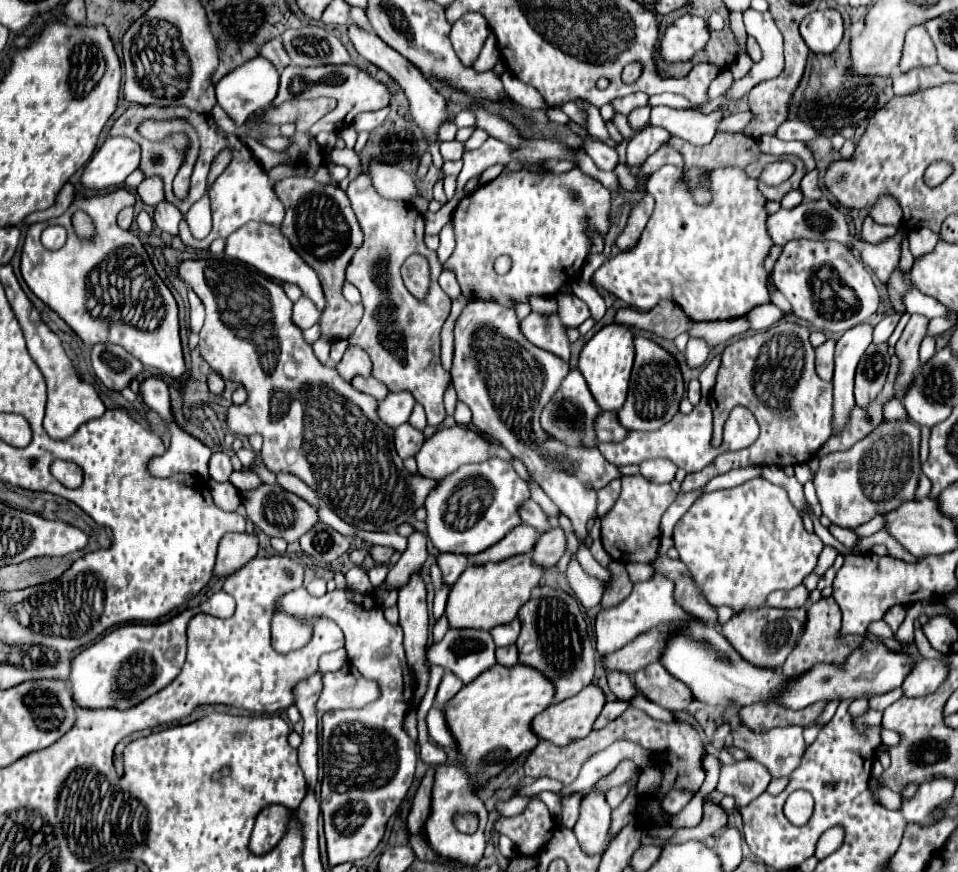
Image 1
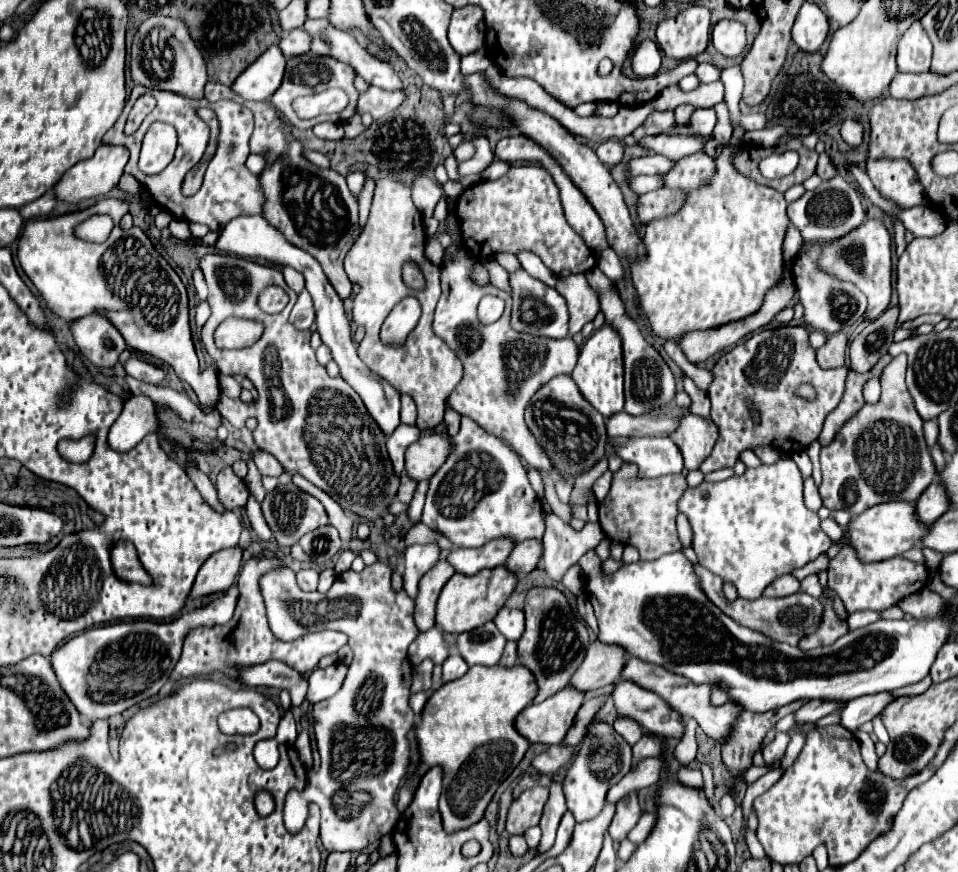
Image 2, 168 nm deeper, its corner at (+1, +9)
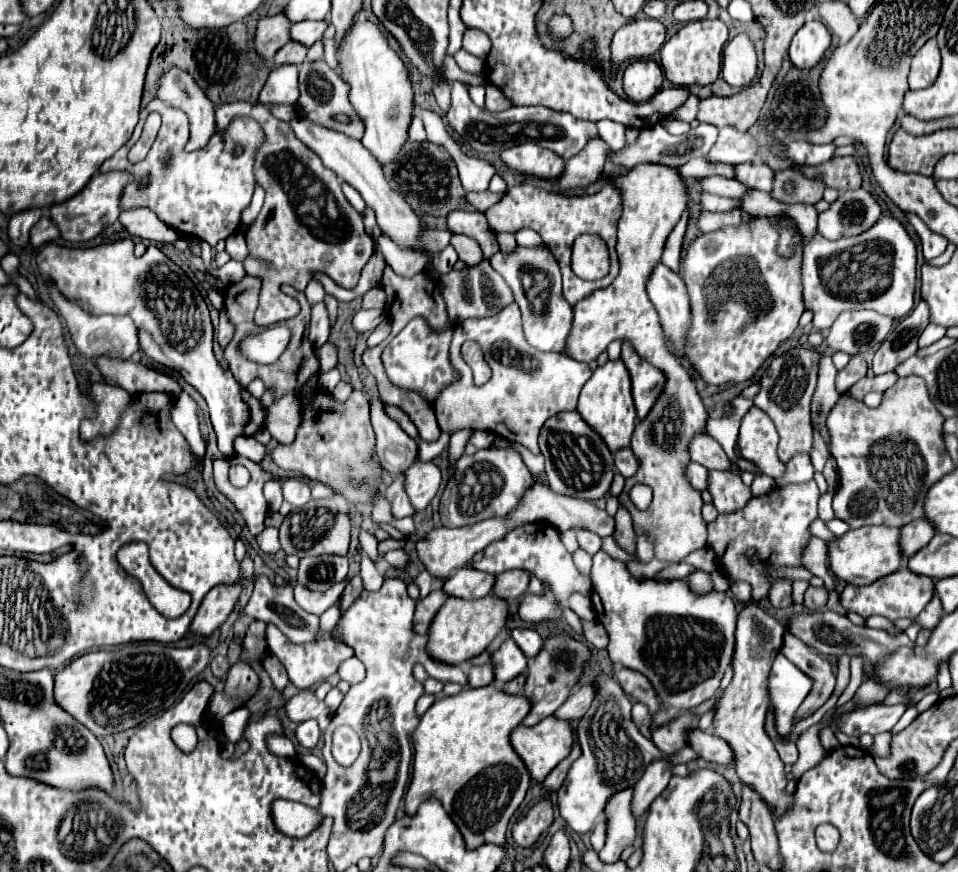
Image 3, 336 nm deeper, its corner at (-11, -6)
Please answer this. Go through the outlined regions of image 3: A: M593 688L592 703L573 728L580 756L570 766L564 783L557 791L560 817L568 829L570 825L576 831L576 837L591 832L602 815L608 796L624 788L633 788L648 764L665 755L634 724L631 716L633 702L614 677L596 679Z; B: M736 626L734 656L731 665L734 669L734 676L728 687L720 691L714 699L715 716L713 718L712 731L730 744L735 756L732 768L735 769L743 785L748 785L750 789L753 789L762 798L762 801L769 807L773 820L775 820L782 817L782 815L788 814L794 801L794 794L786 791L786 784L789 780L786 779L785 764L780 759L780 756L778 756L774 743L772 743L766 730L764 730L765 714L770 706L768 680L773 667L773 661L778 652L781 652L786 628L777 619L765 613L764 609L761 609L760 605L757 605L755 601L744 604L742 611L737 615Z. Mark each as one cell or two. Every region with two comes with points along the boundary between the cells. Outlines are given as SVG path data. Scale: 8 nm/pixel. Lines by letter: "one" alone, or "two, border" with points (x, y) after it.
A: one
B: one

